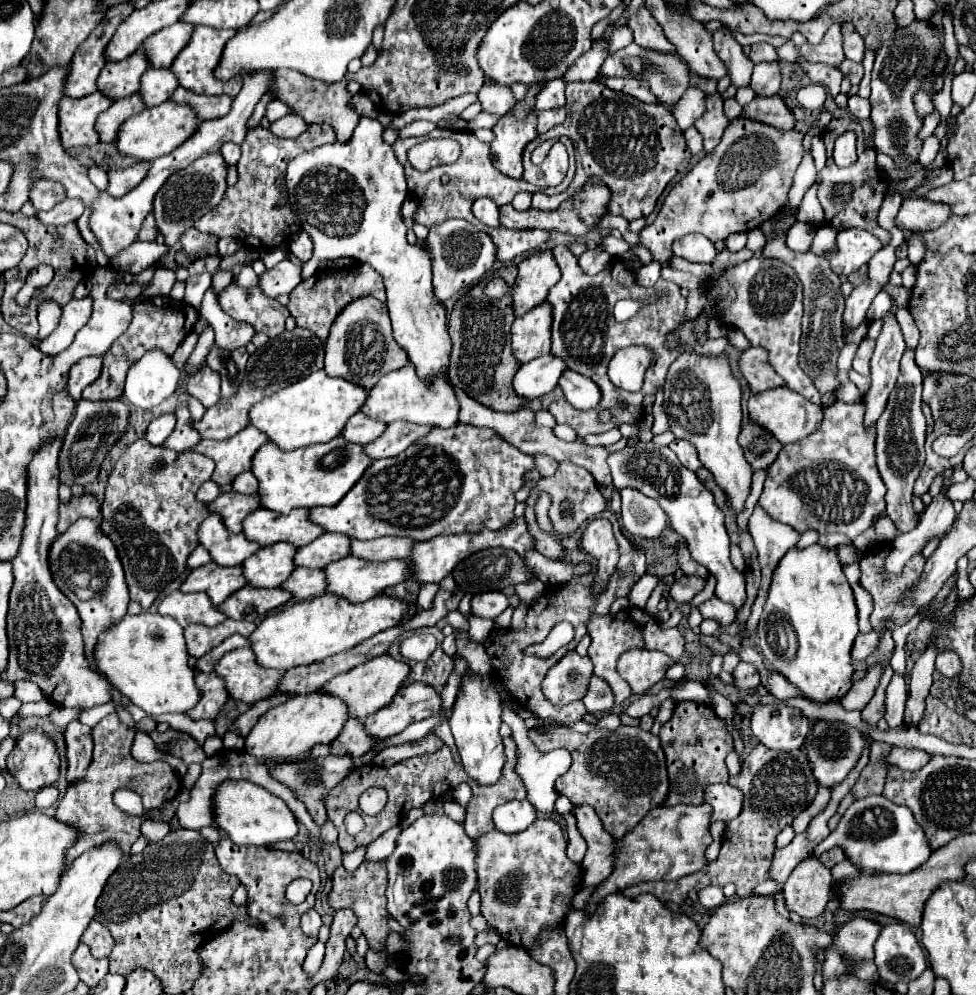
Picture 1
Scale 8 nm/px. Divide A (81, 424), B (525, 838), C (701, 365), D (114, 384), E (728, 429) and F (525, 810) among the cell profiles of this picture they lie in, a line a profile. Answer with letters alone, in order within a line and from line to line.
A
B
C E
D
F

